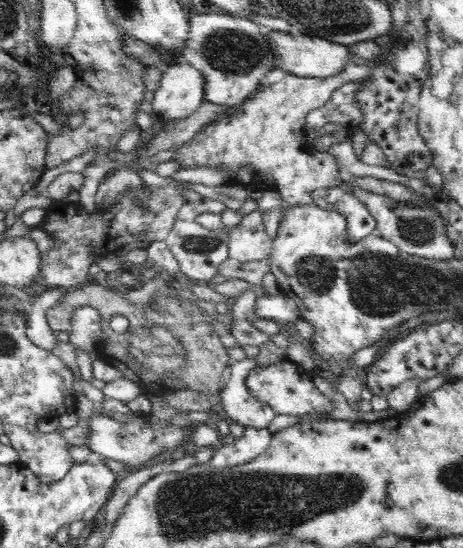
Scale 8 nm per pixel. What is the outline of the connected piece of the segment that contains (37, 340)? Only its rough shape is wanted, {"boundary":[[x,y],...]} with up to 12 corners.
{"boundary":[[49,288],[28,306],[27,337],[52,350],[56,334],[46,312],[68,290]]}

